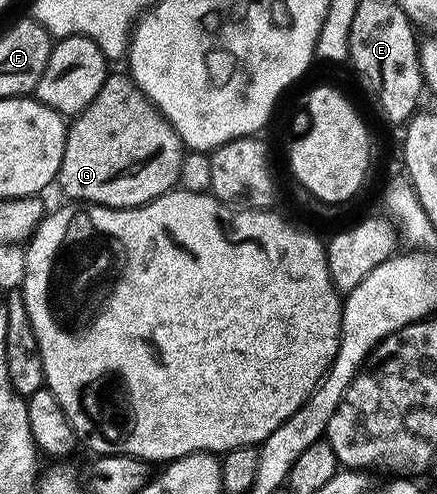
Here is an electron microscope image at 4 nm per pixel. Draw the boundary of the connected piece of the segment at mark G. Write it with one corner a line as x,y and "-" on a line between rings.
110,74
106,76
103,86
99,90
99,94
95,94
95,98
86,108
77,116
72,117
71,123
68,125
65,133
65,145
63,146
63,162
57,171
56,187
61,187
61,192
65,196
70,196
73,200
86,200
85,204
89,206
100,206
103,208
142,208
145,204
151,203
155,198
159,198
163,194
174,191
178,187
180,178
180,164
183,162
186,149
183,147
179,134
171,127
169,121
158,112
157,107
149,101
148,98
137,87
137,83
133,81
132,76
122,74

